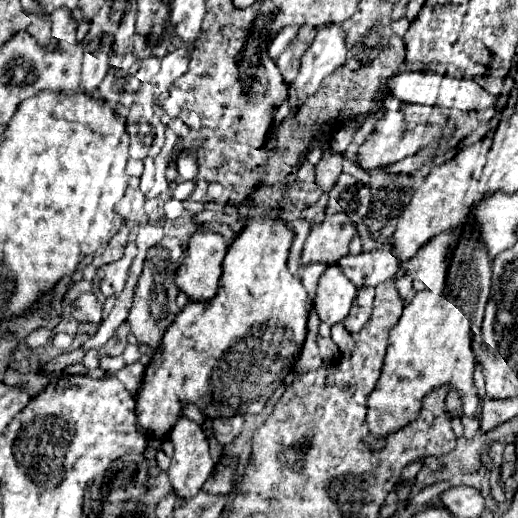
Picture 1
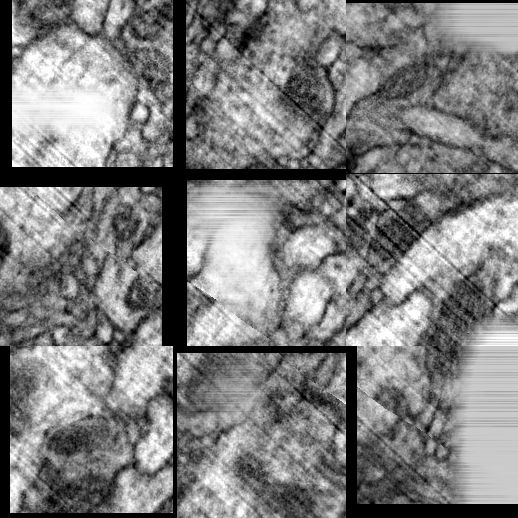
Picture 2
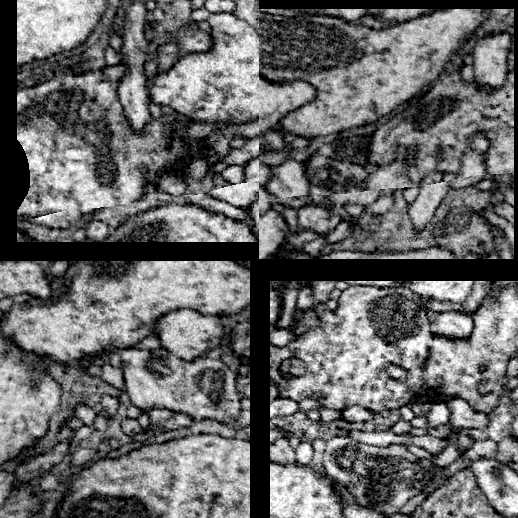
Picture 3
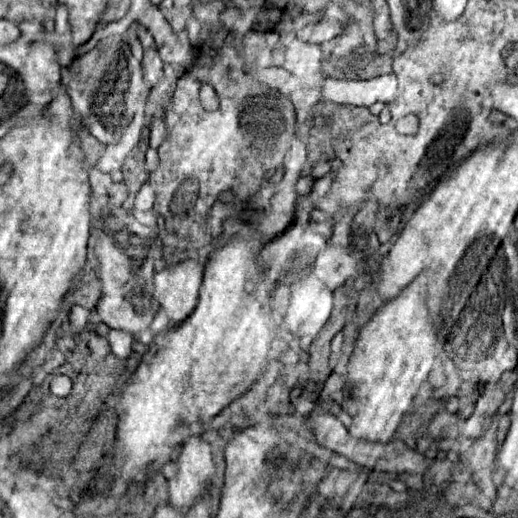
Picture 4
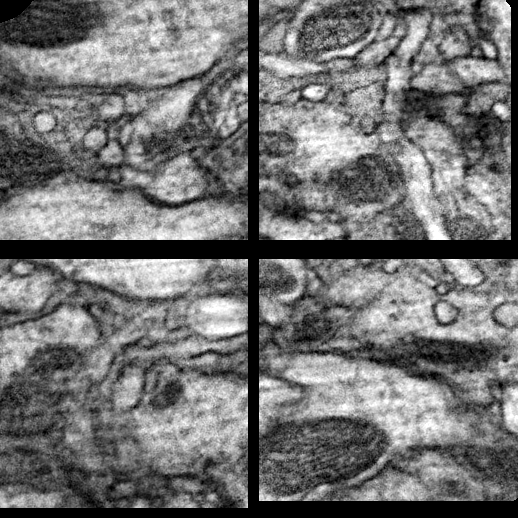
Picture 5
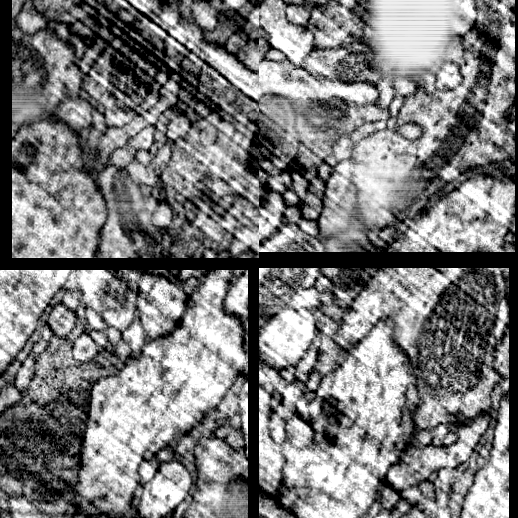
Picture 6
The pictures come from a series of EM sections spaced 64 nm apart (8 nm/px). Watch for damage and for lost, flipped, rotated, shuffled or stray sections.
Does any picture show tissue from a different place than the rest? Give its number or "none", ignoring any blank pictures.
none

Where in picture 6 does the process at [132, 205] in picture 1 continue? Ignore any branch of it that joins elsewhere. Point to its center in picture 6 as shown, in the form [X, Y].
[121, 157]

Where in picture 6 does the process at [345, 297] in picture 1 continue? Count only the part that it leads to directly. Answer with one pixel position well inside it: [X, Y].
[286, 338]

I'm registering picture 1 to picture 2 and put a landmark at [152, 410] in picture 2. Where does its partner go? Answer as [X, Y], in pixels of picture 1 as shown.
[178, 439]

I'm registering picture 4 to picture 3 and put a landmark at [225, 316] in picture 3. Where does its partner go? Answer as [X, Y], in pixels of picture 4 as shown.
[206, 250]

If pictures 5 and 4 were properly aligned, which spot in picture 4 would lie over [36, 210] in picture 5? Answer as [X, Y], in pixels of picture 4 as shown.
[135, 434]

